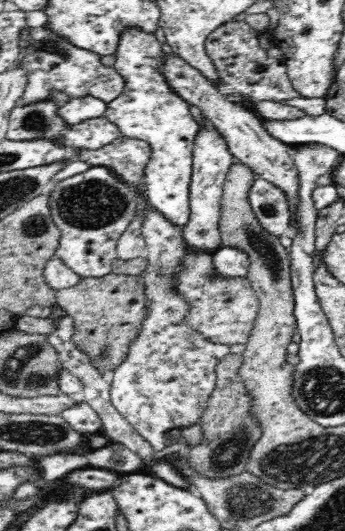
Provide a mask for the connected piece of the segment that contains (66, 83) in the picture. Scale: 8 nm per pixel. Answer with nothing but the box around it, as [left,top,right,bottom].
[17,24,125,107]

